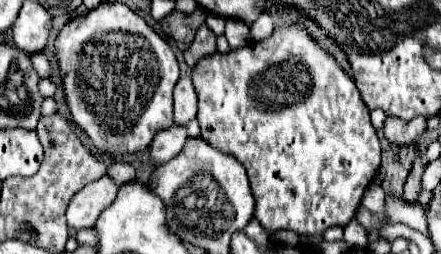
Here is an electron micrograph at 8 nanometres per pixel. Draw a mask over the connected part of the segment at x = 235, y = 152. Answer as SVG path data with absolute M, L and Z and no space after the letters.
M298 16L298 20L294 24L284 24L284 26L274 28L274 32L262 42L250 42L244 48L236 48L236 50L230 50L230 52L208 54L206 58L202 58L192 68L192 80L194 80L196 94L198 94L198 122L200 122L200 130L202 130L200 136L208 144L212 144L214 148L218 148L218 150L222 150L226 154L232 154L238 162L242 162L242 166L248 172L250 188L252 188L252 194L254 194L254 200L256 200L254 216L260 220L260 224L268 232L294 230L296 234L316 236L316 234L324 234L324 230L328 230L330 226L346 226L354 218L356 208L362 202L366 186L370 186L374 182L374 176L376 176L376 172L380 168L382 146L380 146L376 128L370 122L370 110L362 102L354 80L338 64L338 60L328 50L324 50L324 46L318 40L312 38L312 34L308 32L304 16Z

